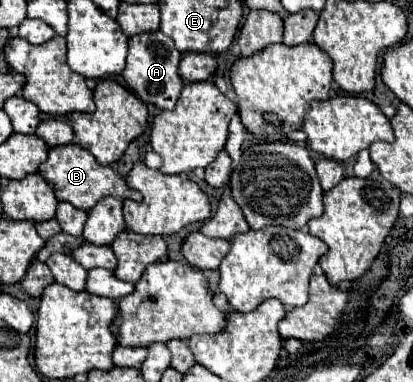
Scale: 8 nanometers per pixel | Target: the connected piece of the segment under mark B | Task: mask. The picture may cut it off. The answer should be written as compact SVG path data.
M64 145L64 147L52 147L48 151L48 159L40 165L40 175L56 187L56 197L60 201L68 201L78 209L90 211L100 199L104 197L122 197L122 199L132 199L140 201L142 195L126 185L126 181L112 169L100 165L90 151L86 151L80 145Z

